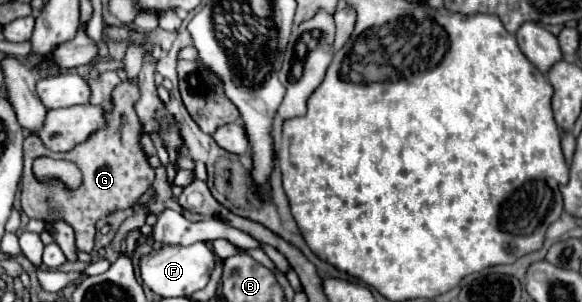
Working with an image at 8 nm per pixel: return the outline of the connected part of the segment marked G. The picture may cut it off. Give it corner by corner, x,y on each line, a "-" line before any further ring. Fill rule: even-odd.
121,82
111,92
113,108
105,110
105,128
93,132
85,142
77,144
71,152
47,152
35,136
27,136
23,142
23,178
21,178
21,206
29,218
39,218
43,222
63,220
75,232
77,250
91,252
95,238
95,224
101,218
107,218
115,210
125,210
135,206
141,196
151,188
155,180
155,170
147,164
147,156
141,148
141,124
135,112
135,102
139,100
139,88
-
39,156
49,156
55,160
75,162
83,172
83,184
77,190
67,190
61,182
41,184
33,178
31,164

